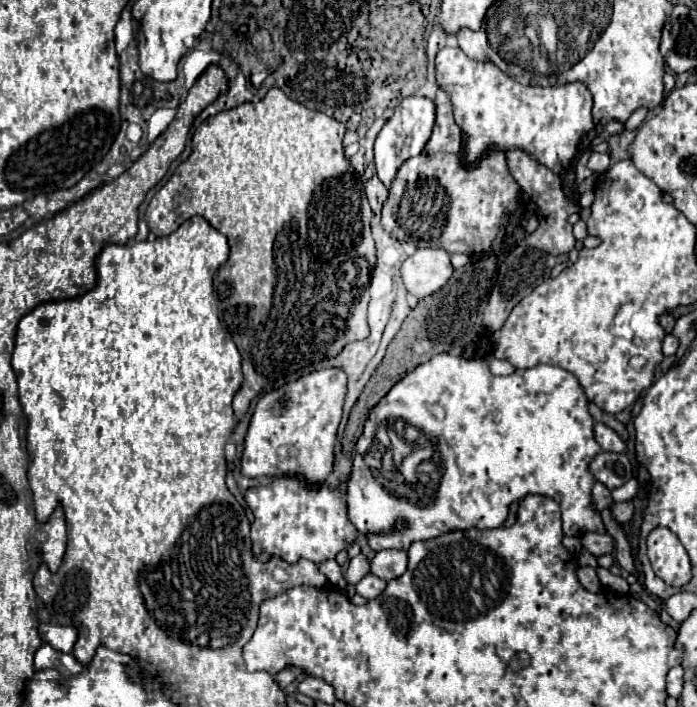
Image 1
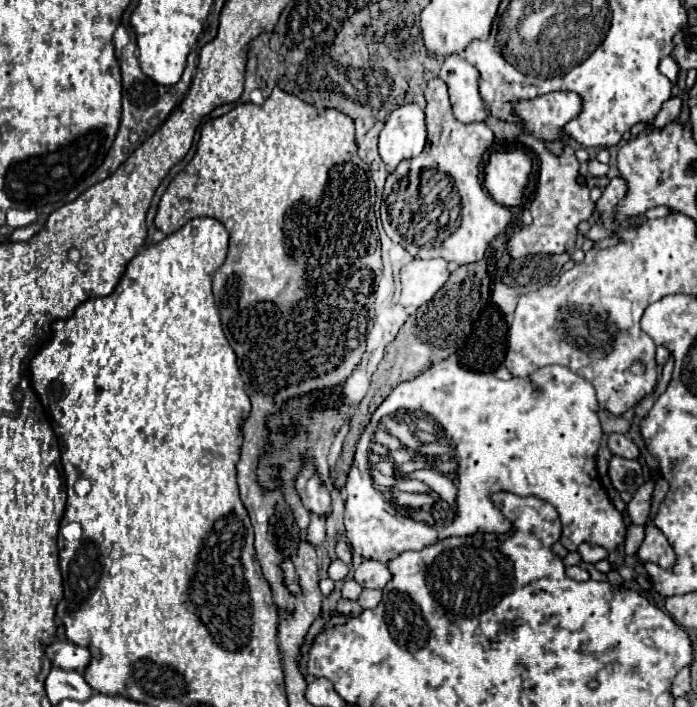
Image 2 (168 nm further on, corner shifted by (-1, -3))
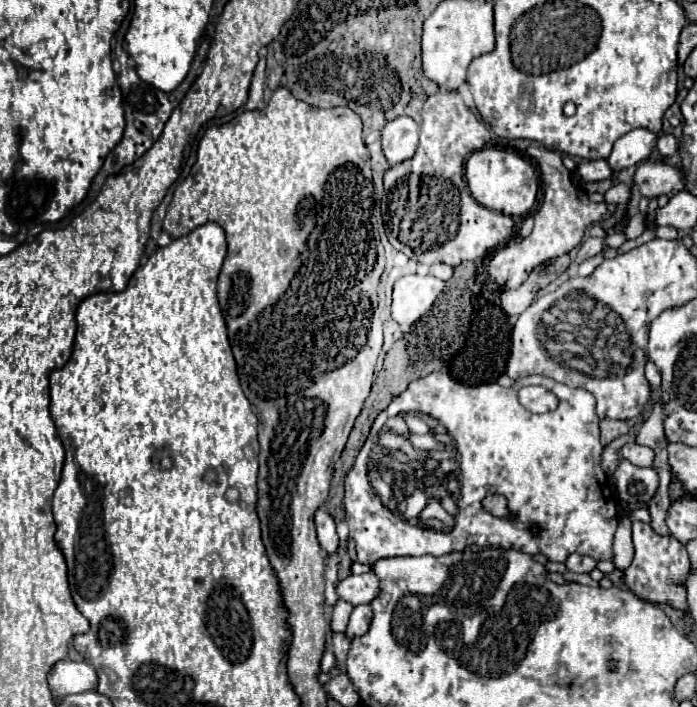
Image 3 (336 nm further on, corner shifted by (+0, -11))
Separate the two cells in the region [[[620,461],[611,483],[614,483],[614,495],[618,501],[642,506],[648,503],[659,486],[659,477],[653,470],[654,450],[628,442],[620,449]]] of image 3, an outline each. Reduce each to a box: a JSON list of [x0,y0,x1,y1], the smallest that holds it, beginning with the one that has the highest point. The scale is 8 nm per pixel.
[[620,442,654,467],[611,459,659,506]]

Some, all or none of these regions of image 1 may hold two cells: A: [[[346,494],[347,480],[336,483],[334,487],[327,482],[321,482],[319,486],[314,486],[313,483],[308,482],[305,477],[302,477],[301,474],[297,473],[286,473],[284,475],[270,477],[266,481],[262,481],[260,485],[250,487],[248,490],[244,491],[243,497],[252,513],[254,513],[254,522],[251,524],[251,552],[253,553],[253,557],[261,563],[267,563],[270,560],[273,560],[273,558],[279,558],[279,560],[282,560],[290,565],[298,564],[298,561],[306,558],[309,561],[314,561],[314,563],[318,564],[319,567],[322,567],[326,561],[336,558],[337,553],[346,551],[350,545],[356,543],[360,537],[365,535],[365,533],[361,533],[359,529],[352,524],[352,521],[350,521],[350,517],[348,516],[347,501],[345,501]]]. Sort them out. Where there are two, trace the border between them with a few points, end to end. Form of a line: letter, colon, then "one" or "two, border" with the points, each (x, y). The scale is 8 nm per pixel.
A: one

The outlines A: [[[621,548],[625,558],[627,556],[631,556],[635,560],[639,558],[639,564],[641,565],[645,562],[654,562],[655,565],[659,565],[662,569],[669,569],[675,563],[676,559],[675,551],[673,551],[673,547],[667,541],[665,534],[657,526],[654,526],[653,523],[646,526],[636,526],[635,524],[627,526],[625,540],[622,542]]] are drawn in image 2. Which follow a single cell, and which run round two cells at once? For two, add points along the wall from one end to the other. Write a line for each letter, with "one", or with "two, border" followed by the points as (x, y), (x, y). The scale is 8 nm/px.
A: two, border (646, 526), (642, 542), (635, 552), (635, 557)

